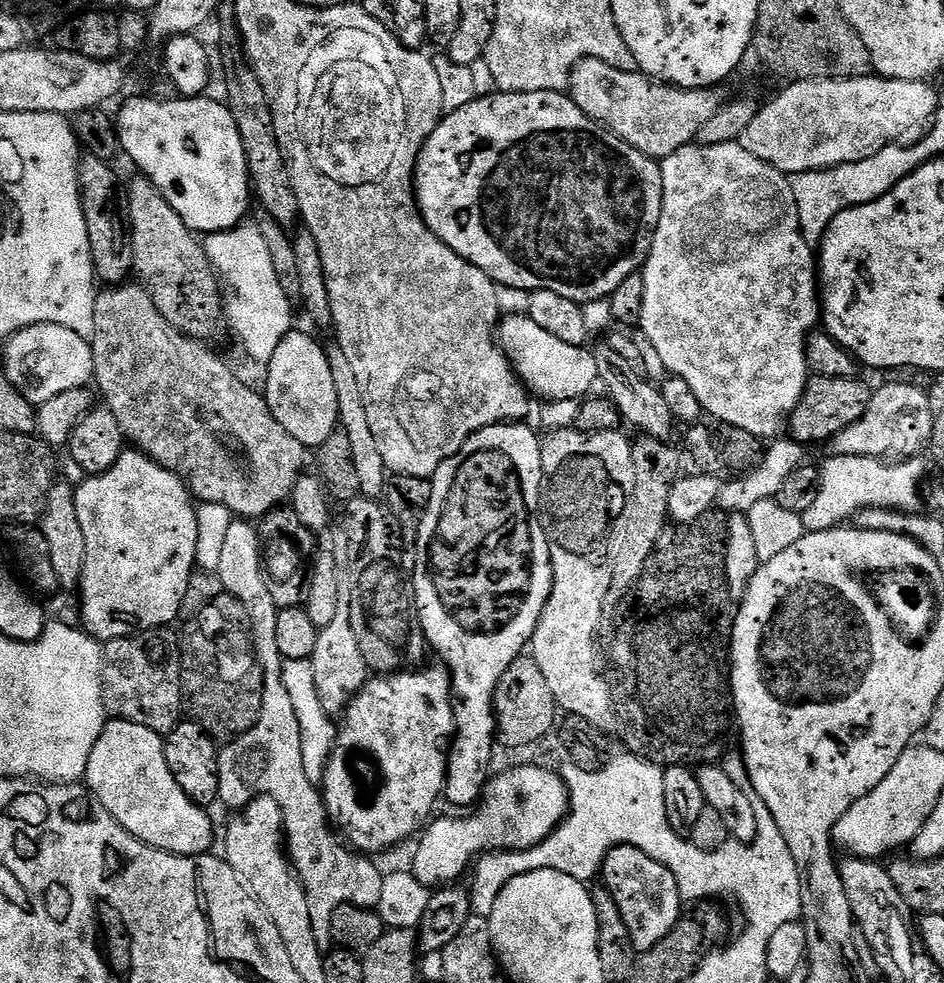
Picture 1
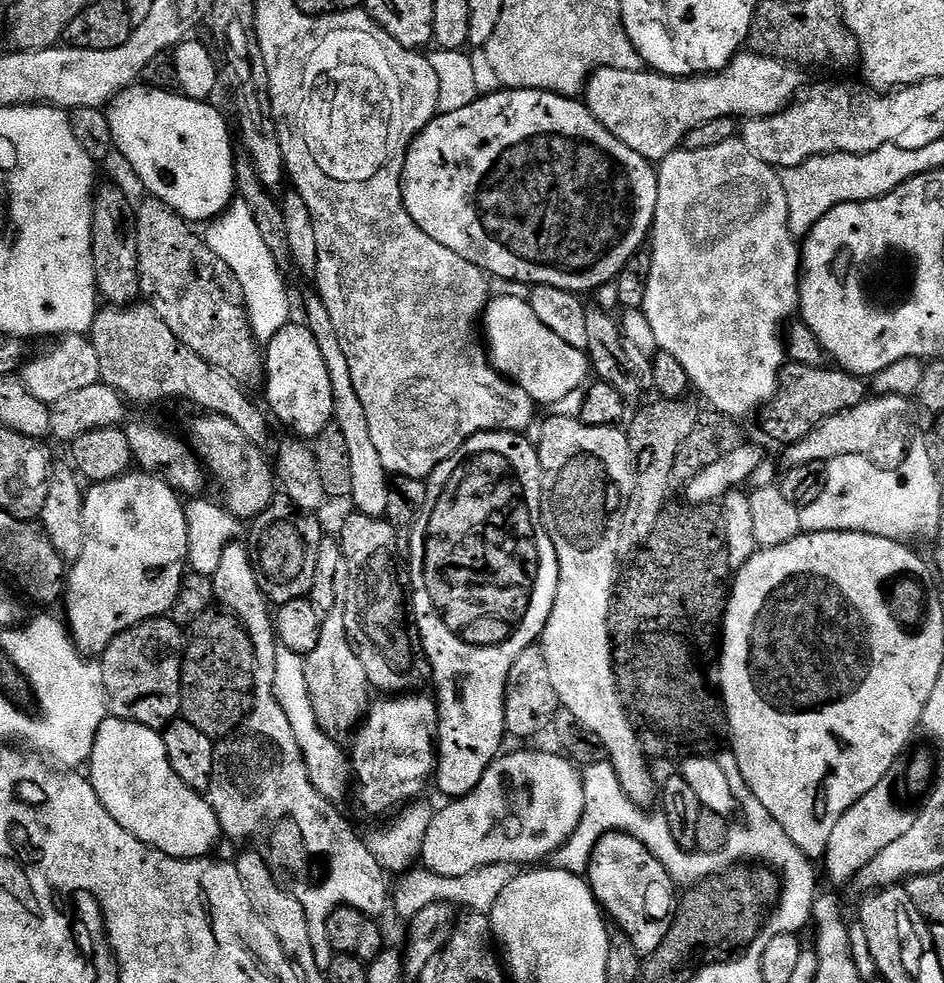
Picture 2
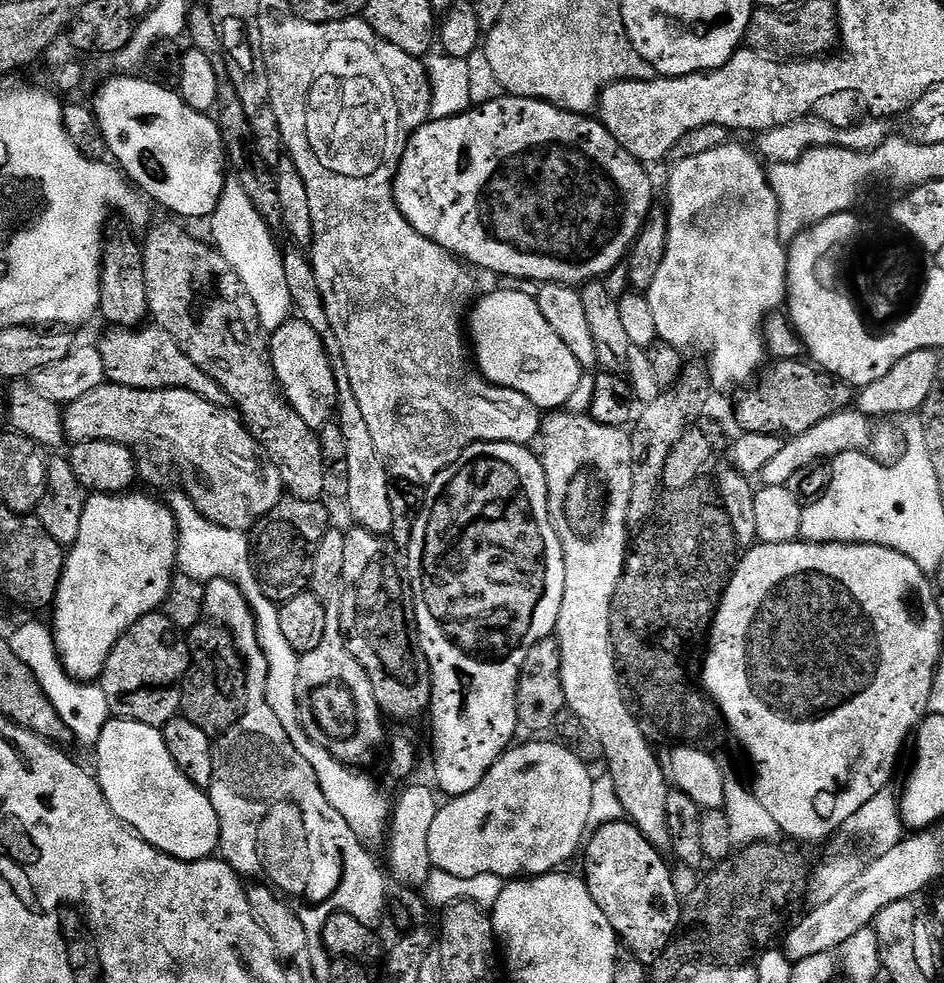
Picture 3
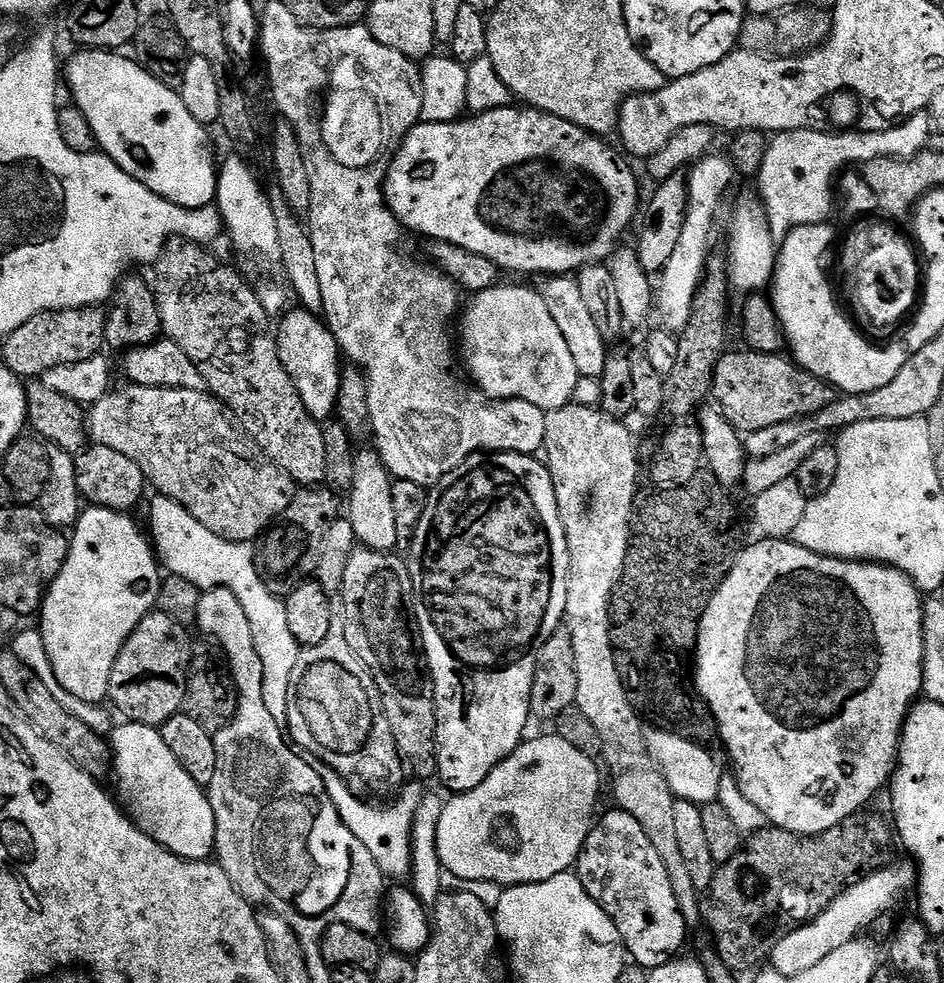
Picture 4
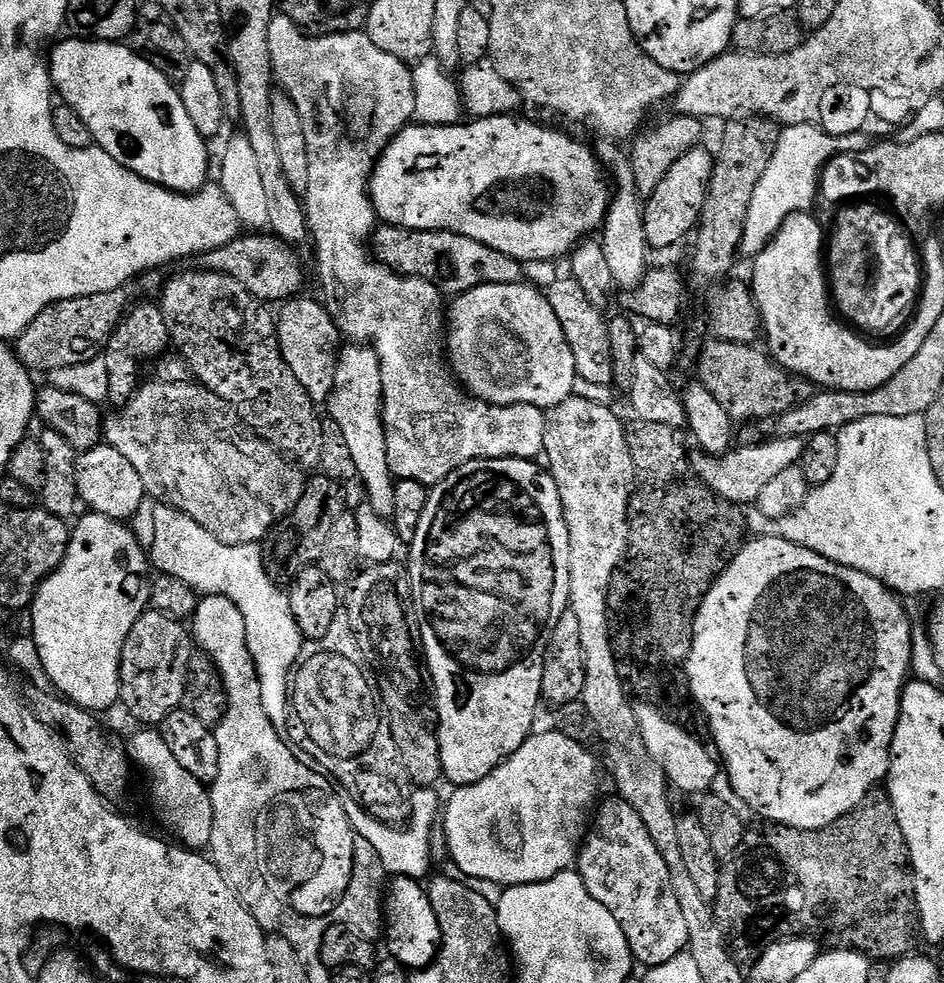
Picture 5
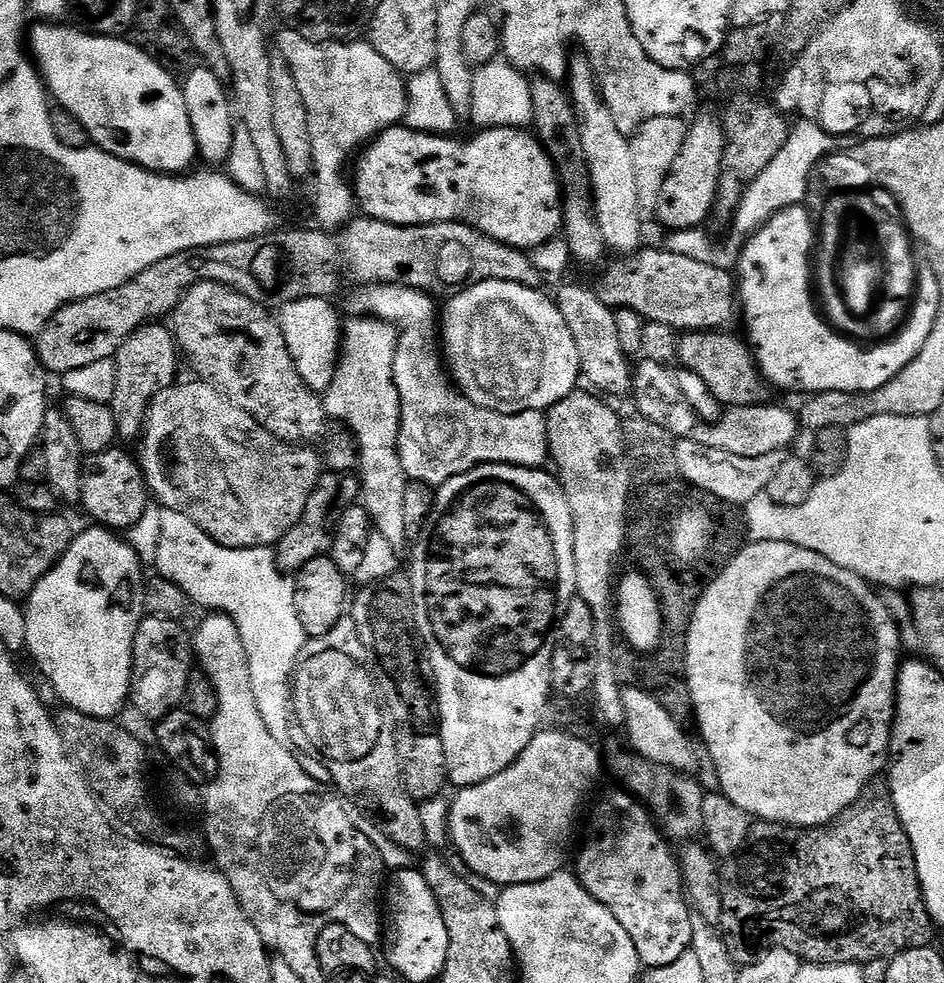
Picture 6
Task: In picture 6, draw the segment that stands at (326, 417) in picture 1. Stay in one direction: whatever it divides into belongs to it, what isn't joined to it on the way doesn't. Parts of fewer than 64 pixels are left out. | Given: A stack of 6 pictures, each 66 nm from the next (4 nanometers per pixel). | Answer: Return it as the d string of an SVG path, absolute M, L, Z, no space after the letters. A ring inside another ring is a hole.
M302 298L283 305L278 312L278 323L286 338L286 350L290 350L290 358L294 358L298 374L302 374L302 382L306 382L306 386L317 394L327 392L330 382L334 382L342 351L342 319L332 303L328 298Z

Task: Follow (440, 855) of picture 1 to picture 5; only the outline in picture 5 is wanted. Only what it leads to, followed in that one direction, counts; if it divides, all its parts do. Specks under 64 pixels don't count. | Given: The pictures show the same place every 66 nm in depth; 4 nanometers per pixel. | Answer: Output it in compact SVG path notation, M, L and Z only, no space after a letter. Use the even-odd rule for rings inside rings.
M547 731L529 736L510 759L486 774L482 782L457 787L449 800L447 797L442 819L448 839L448 856L465 872L465 877L489 879L501 886L537 884L575 865L590 813L597 803L596 783L600 776L596 773L596 760L585 745L574 742L574 738L566 738L561 732Z

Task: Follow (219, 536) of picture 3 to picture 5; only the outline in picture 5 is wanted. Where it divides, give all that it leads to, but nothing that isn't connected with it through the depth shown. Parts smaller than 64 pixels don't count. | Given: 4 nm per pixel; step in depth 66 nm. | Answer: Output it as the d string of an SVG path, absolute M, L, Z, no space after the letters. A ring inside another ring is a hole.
M156 504L153 509L150 560L155 571L181 579L201 597L230 598L230 602L242 610L242 618L246 618L250 654L262 686L262 710L266 710L266 718L275 721L278 716L276 704L289 703L290 673L295 669L300 649L305 643L303 634L298 630L298 622L294 622L289 593L268 576L260 544L226 546L218 542L214 534L202 530L194 518L186 518L186 514L176 508Z

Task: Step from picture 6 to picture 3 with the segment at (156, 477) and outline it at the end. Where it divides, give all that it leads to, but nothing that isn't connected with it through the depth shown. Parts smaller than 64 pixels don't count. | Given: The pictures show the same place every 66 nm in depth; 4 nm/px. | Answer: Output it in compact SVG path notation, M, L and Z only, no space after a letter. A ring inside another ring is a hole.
M105 382L90 390L90 394L82 394L82 398L67 405L63 413L64 434L72 442L105 440L129 446L161 444L162 447L169 448L178 476L180 472L180 480L184 483L181 484L183 491L187 492L196 509L207 520L223 528L243 533L255 529L258 521L270 514L270 510L274 510L274 506L278 506L278 502L286 495L278 466L274 466L274 462L268 457L268 451L254 439L243 419L231 407L210 402L185 388L142 390Z

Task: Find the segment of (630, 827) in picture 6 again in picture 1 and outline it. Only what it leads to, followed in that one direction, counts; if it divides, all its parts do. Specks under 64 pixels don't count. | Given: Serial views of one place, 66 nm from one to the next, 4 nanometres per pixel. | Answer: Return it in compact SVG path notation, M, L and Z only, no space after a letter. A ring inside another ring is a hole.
M622 844L605 854L603 878L603 887L617 903L637 953L649 952L658 946L658 942L662 942L662 938L666 938L666 934L670 934L670 930L674 930L682 915L682 901L678 882L674 882L674 874L670 874L666 866L654 862L654 858L648 857L640 849Z

